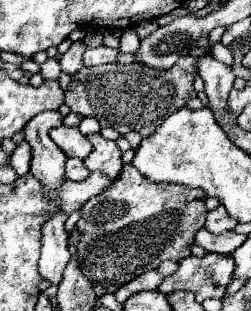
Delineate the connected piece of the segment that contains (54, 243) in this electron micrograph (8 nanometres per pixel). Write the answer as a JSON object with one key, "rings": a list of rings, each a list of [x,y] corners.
{"rings":[[[60,208],[52,210],[52,218],[42,226],[42,256],[40,256],[40,274],[52,282],[60,284],[62,270],[70,260],[68,252],[68,232],[64,230],[64,222],[68,216],[60,212]]]}

